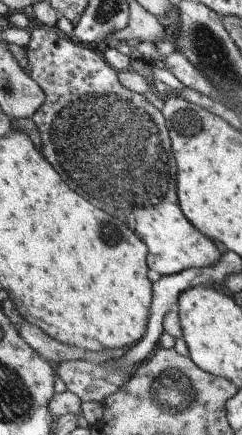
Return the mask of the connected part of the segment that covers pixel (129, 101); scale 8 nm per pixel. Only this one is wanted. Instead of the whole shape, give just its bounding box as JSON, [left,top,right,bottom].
[24,28,221,275]

